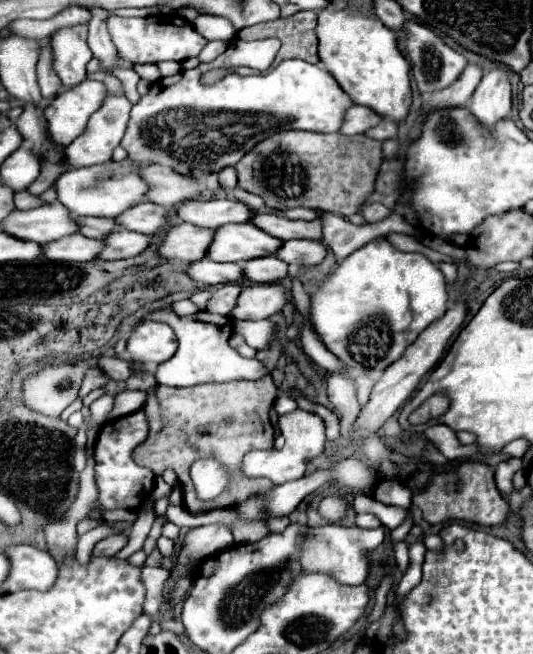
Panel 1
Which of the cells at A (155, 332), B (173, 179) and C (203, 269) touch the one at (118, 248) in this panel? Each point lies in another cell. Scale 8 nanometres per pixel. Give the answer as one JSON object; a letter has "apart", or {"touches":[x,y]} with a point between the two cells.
{"A":"apart","B":"apart","C":"apart"}

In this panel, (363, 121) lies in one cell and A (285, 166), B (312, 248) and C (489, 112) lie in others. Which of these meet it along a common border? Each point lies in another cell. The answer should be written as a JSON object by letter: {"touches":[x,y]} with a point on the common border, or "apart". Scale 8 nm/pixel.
{"A":{"touches":[351,134]},"B":"apart","C":"apart"}

